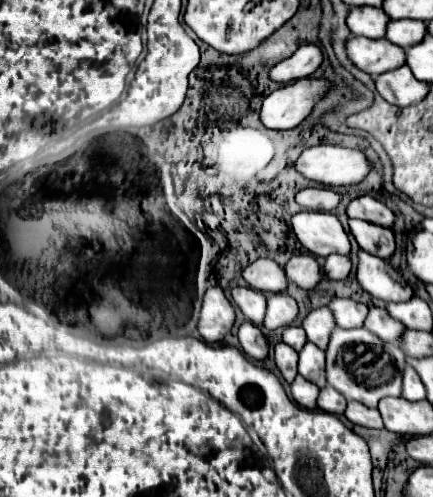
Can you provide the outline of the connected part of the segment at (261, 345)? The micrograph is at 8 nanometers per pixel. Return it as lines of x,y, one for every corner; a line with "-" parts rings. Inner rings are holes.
251,322
241,324
241,328
239,328
239,342
241,342
241,348
245,350
245,354
251,356
253,360
265,360
267,354
269,354
267,338

